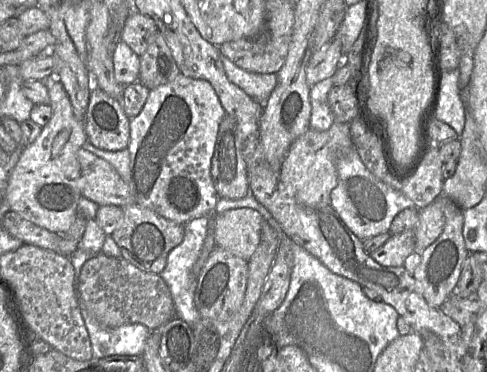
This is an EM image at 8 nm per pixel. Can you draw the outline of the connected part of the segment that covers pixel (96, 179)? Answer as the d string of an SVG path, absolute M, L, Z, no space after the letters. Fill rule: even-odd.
M82 147L78 150L77 157L81 172L81 196L98 206L125 207L135 203L130 185L110 163Z

